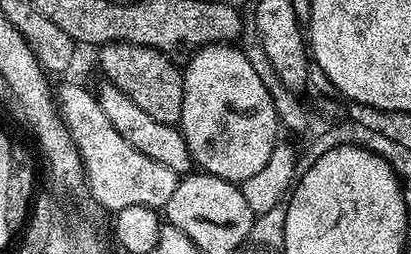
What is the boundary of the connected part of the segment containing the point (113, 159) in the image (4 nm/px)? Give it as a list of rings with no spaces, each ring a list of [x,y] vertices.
[[[66,83],[59,91],[56,91],[56,102],[58,113],[66,122],[70,130],[72,141],[82,158],[82,170],[84,172],[84,183],[87,183],[88,193],[96,200],[101,208],[110,210],[110,213],[117,213],[120,209],[128,209],[128,205],[144,205],[155,209],[165,208],[168,197],[176,193],[176,185],[180,176],[175,171],[168,169],[168,165],[160,165],[160,161],[152,161],[152,157],[144,157],[140,149],[132,149],[116,129],[112,129],[112,121],[104,117],[104,109],[100,109],[97,94],[78,83]]]

